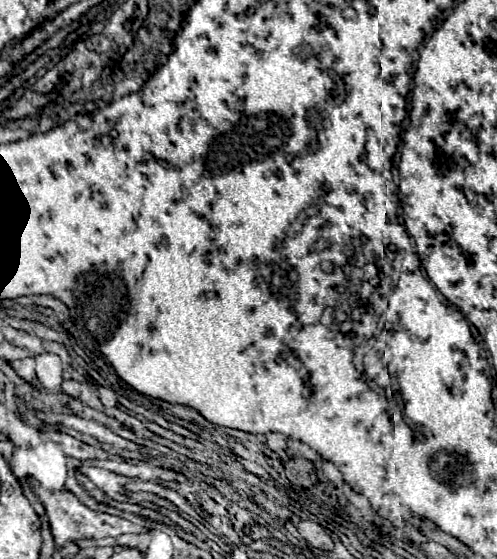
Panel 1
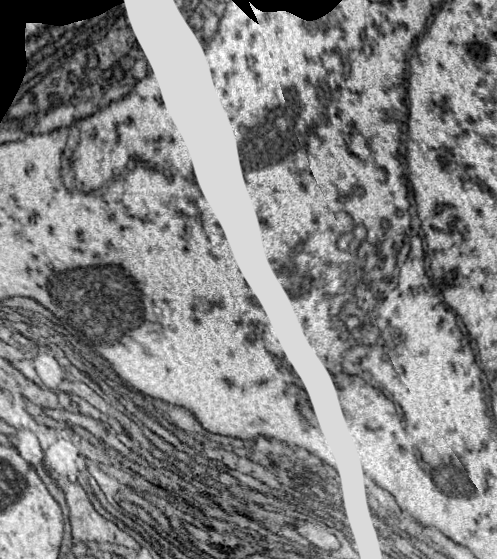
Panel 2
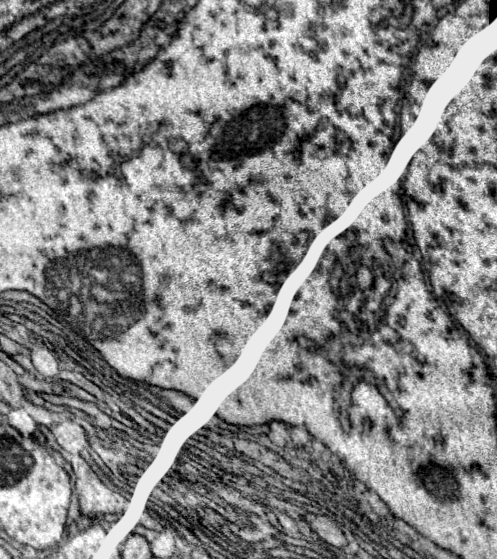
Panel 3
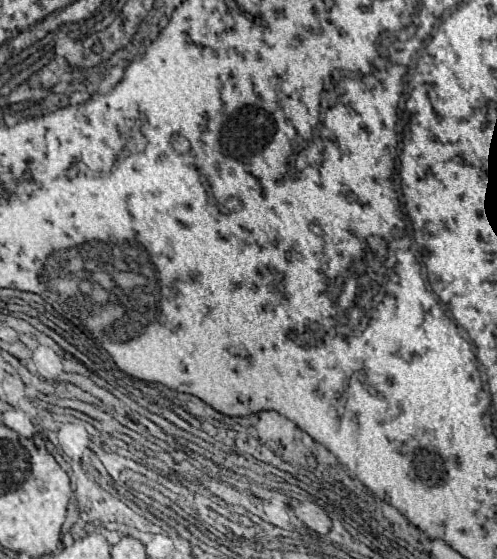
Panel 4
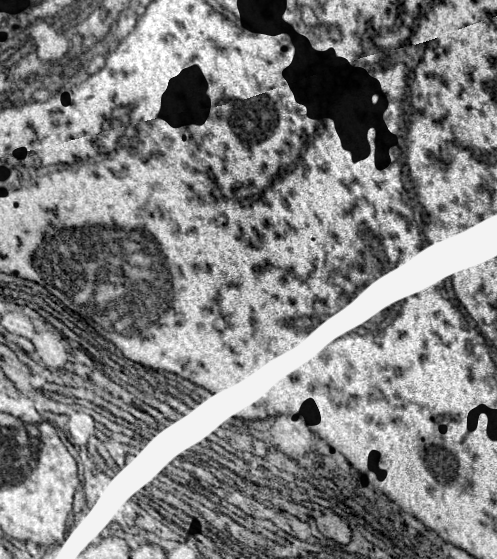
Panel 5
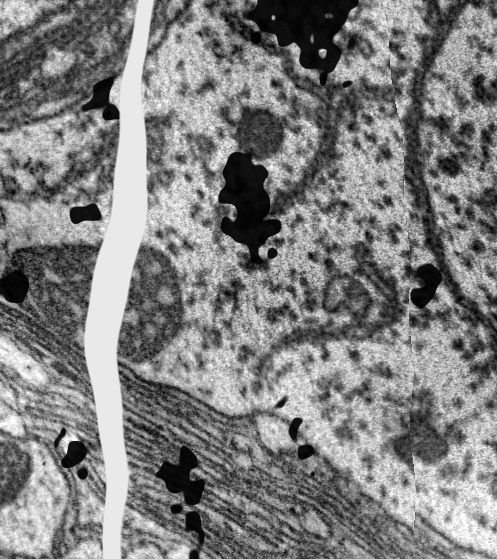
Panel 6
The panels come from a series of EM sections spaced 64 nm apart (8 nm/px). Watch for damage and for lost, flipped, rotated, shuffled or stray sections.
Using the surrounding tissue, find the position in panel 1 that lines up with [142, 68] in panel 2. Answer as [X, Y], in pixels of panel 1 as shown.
[142, 63]

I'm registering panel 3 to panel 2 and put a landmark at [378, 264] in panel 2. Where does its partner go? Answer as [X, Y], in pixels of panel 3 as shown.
[377, 274]

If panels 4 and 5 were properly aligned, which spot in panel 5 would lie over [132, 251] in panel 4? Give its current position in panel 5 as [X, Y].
[139, 242]

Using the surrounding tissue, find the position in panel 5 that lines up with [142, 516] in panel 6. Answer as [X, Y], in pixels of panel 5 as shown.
[147, 514]

